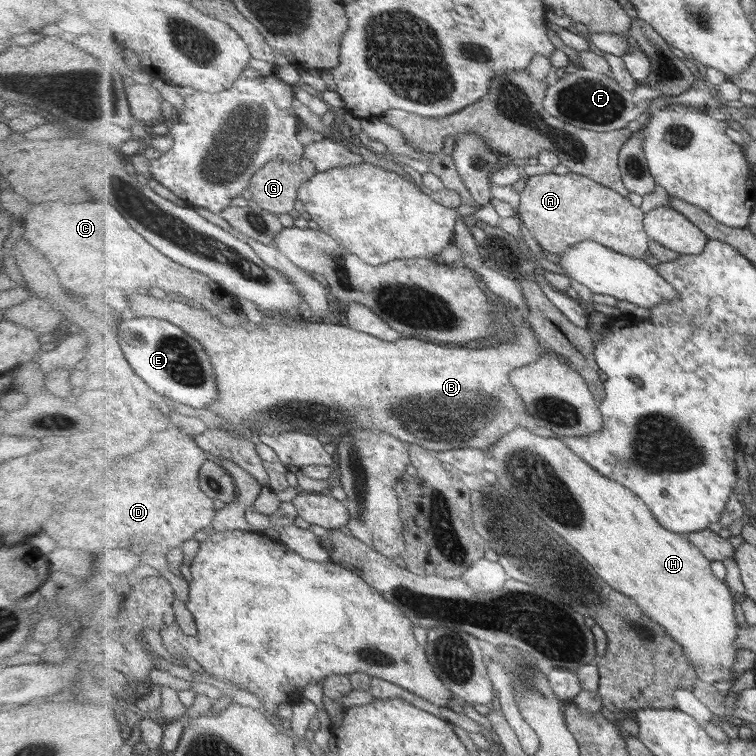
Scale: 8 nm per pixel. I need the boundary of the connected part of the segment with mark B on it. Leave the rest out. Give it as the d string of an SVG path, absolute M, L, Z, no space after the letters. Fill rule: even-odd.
M122 294L117 295L115 298L119 300L123 306L123 312L131 312L129 306L133 306L133 310L137 312L137 316L153 317L160 320L167 320L176 326L179 326L184 332L193 336L203 344L205 350L208 351L209 356L213 358L213 368L217 370L217 386L221 390L221 397L219 400L213 402L211 410L223 418L221 422L221 428L231 432L233 436L243 436L243 438L253 438L253 434L257 434L260 438L263 434L281 434L281 432L305 432L305 434L319 436L319 434L327 435L335 442L340 441L341 437L345 434L355 433L355 430L375 430L380 432L387 432L387 434L393 434L397 436L404 443L417 444L423 446L432 452L442 450L457 450L457 448L480 448L489 451L490 447L497 442L505 434L525 426L527 430L532 431L533 434L544 435L545 437L551 437L554 435L552 430L539 426L523 398L521 398L520 392L515 386L513 386L511 370L515 370L517 367L521 368L527 366L535 361L539 361L541 355L545 355L543 348L541 348L541 340L537 339L537 334L529 327L530 324L521 318L521 311L517 306L511 304L509 300L504 300L497 295L491 297L497 300L502 306L505 307L505 315L507 319L510 319L515 332L515 337L511 342L503 342L489 346L489 348L483 348L483 350L469 350L469 348L447 348L447 346L437 346L438 343L427 342L421 340L421 338L405 338L401 337L395 342L387 342L386 340L377 338L376 336L363 333L352 329L347 326L340 326L338 324L298 324L297 326L287 326L287 324L281 324L279 322L269 322L262 324L261 326L255 326L249 323L241 323L240 325L229 328L223 326L223 322L219 322L217 317L213 317L210 312L205 308L193 308L186 303L185 299L173 301L170 298L157 298L153 295L145 296L145 294Z

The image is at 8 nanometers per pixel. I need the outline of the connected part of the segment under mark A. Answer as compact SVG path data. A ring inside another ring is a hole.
M574 173L531 176L527 178L525 185L521 193L518 213L524 226L542 250L559 256L573 249L573 246L591 240L633 258L645 258L645 254L649 252L649 242L652 239L648 236L644 226L646 214L641 208L635 208L633 202L621 193L605 187L585 175Z

